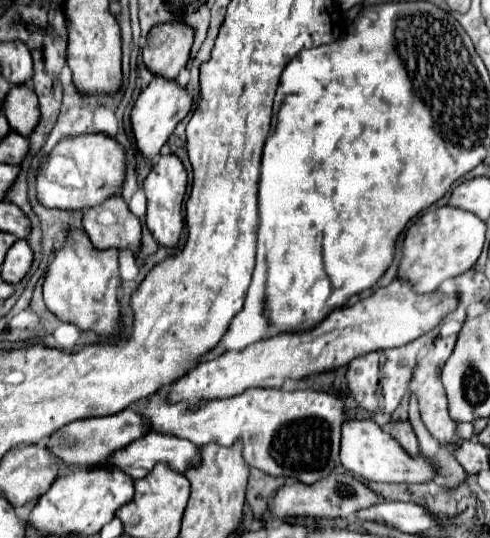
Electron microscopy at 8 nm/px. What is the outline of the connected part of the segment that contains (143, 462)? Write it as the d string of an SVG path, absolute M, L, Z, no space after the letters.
M151 431L115 453L107 465L121 465L133 479L143 479L157 463L167 463L173 471L185 473L189 465L197 465L199 461L199 447L191 441Z

